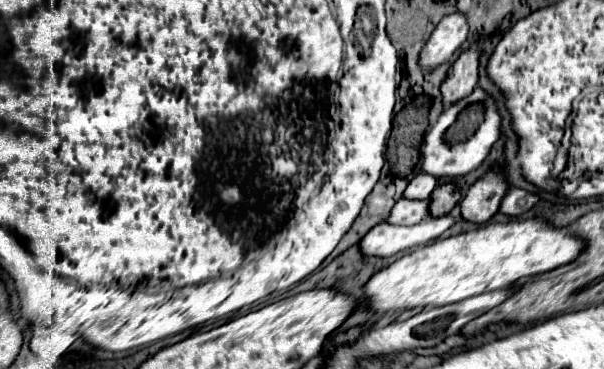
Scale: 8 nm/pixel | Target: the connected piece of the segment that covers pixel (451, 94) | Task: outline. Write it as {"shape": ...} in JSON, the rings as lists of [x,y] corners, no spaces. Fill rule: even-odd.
{"shape":[[[471,44],[453,62],[453,66],[447,72],[445,82],[441,84],[445,104],[453,104],[453,102],[457,102],[473,92],[473,88],[477,86],[477,80],[479,80],[477,58],[481,58],[481,50],[473,50],[473,44]]]}

